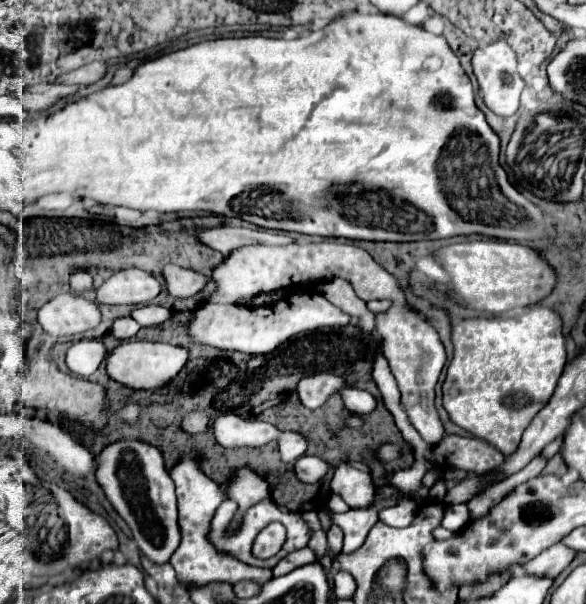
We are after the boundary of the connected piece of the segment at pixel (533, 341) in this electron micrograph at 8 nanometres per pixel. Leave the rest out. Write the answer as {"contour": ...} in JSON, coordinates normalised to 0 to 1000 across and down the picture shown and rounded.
{"contour":[[[911,507],[870,526],[802,526],[771,540],[775,593],[754,639],[754,669],[768,695],[805,722],[874,752],[911,685],[939,662],[966,603],[966,570],[952,520],[932,507]]]}

